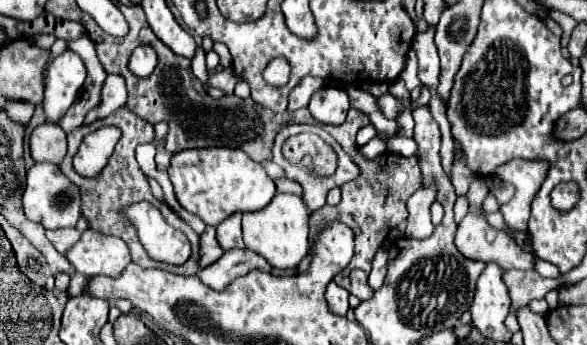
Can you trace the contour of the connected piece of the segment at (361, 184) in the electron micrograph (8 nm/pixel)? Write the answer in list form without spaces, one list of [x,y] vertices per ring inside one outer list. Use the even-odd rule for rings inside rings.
[[[350,108],[350,112],[347,113],[347,118],[340,126],[340,136],[344,134],[344,140],[342,140],[342,146],[344,148],[350,148],[350,156],[352,160],[360,166],[362,174],[350,182],[341,186],[341,202],[336,206],[324,205],[319,210],[313,212],[309,217],[309,243],[312,245],[314,238],[318,236],[318,230],[324,222],[333,222],[334,220],[340,221],[347,226],[350,226],[354,230],[355,235],[355,252],[350,266],[344,270],[344,274],[338,274],[334,280],[338,286],[346,288],[350,294],[358,296],[360,300],[370,300],[374,290],[372,288],[366,288],[366,290],[352,290],[352,282],[350,282],[350,272],[360,268],[364,270],[366,274],[370,274],[370,268],[372,268],[372,258],[374,254],[378,252],[378,248],[382,246],[384,238],[388,236],[388,232],[398,226],[402,220],[406,220],[408,212],[406,212],[406,200],[420,188],[420,168],[418,168],[418,160],[416,158],[404,158],[404,156],[398,156],[398,154],[382,154],[374,160],[368,160],[368,158],[360,158],[360,146],[350,142],[350,138],[354,140],[356,132],[360,128],[364,128],[366,124],[370,124],[370,118],[356,110],[356,108]]]

